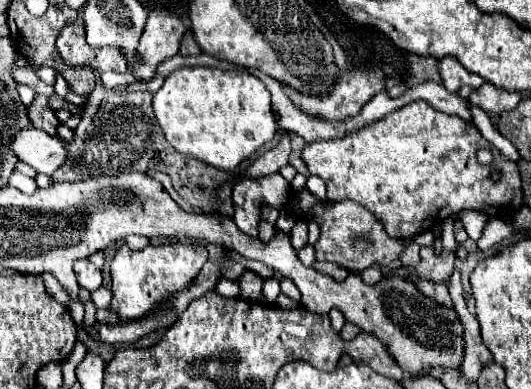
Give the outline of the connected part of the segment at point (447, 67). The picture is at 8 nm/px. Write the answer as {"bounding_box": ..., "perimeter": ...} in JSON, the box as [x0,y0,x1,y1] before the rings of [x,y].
{"bounding_box":[438,58,484,94],"perimeter":[[[444,58],[444,60],[440,60],[438,68],[440,68],[440,76],[444,80],[446,90],[452,92],[452,94],[456,94],[458,88],[464,86],[464,84],[474,86],[474,88],[478,88],[478,86],[484,84],[484,78],[480,78],[480,76],[464,70],[464,66],[460,66],[460,62],[456,62],[456,58]]]}

